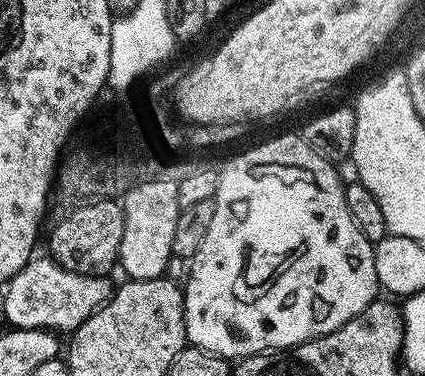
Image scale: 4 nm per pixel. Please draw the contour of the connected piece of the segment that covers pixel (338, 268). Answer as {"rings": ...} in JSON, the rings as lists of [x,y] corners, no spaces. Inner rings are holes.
{"rings":[[[281,134],[278,138],[269,138],[242,154],[237,154],[229,163],[220,167],[221,179],[217,185],[215,199],[215,216],[211,220],[211,228],[207,228],[207,236],[203,236],[203,244],[199,252],[188,263],[189,279],[183,282],[185,295],[185,336],[190,346],[198,346],[207,352],[217,354],[220,358],[240,360],[248,358],[250,354],[263,354],[279,350],[289,350],[310,342],[313,338],[321,338],[330,334],[335,328],[347,324],[367,304],[371,304],[378,297],[379,285],[375,272],[374,243],[363,236],[363,232],[355,224],[351,212],[347,208],[345,199],[346,183],[341,182],[332,161],[324,154],[318,154],[304,137],[293,134]]]}

